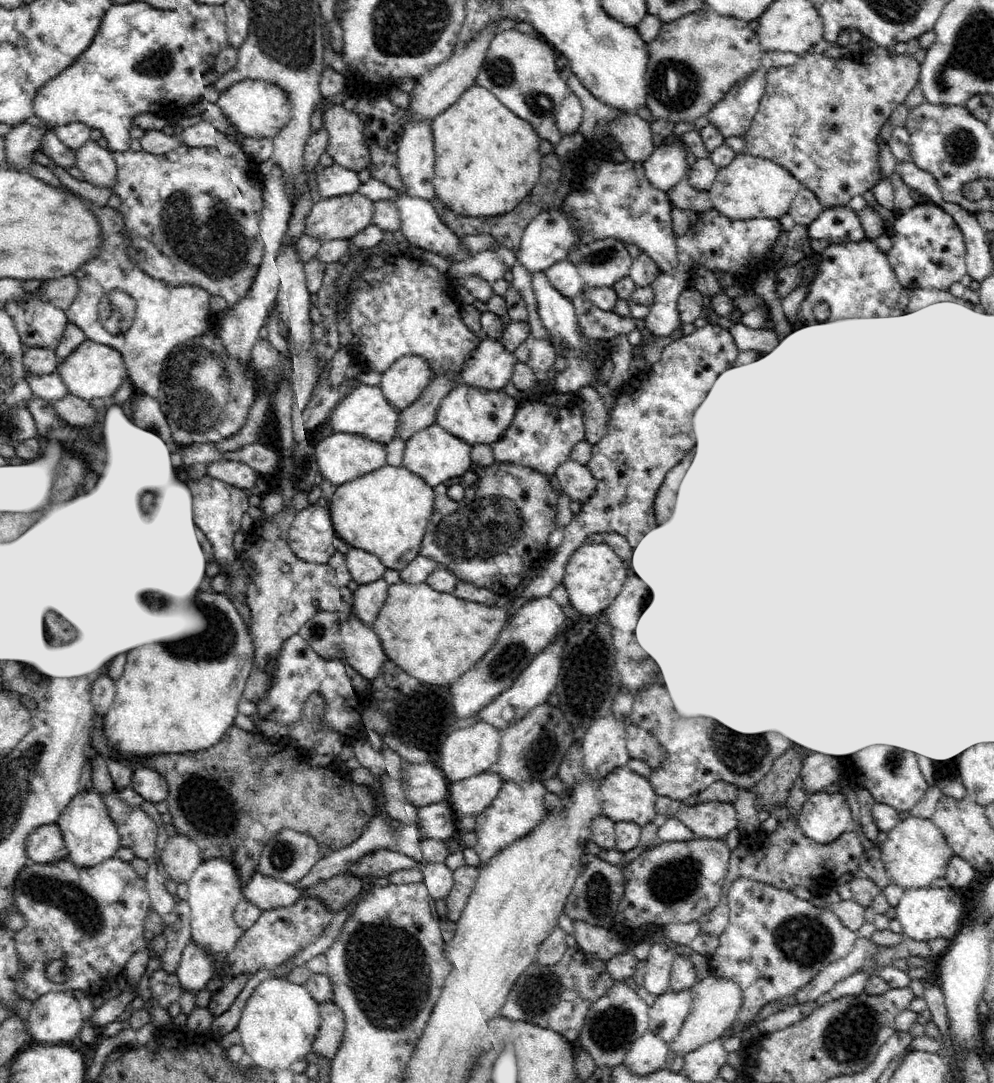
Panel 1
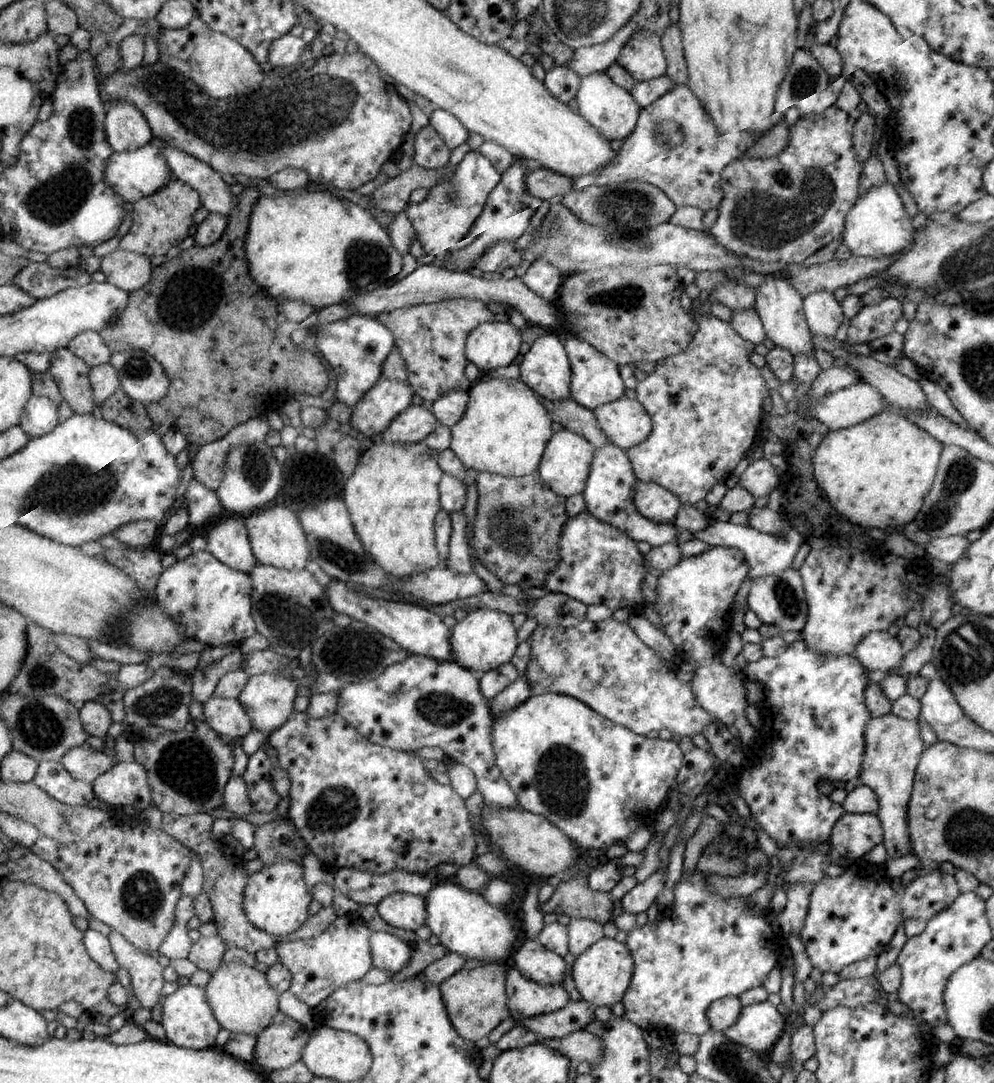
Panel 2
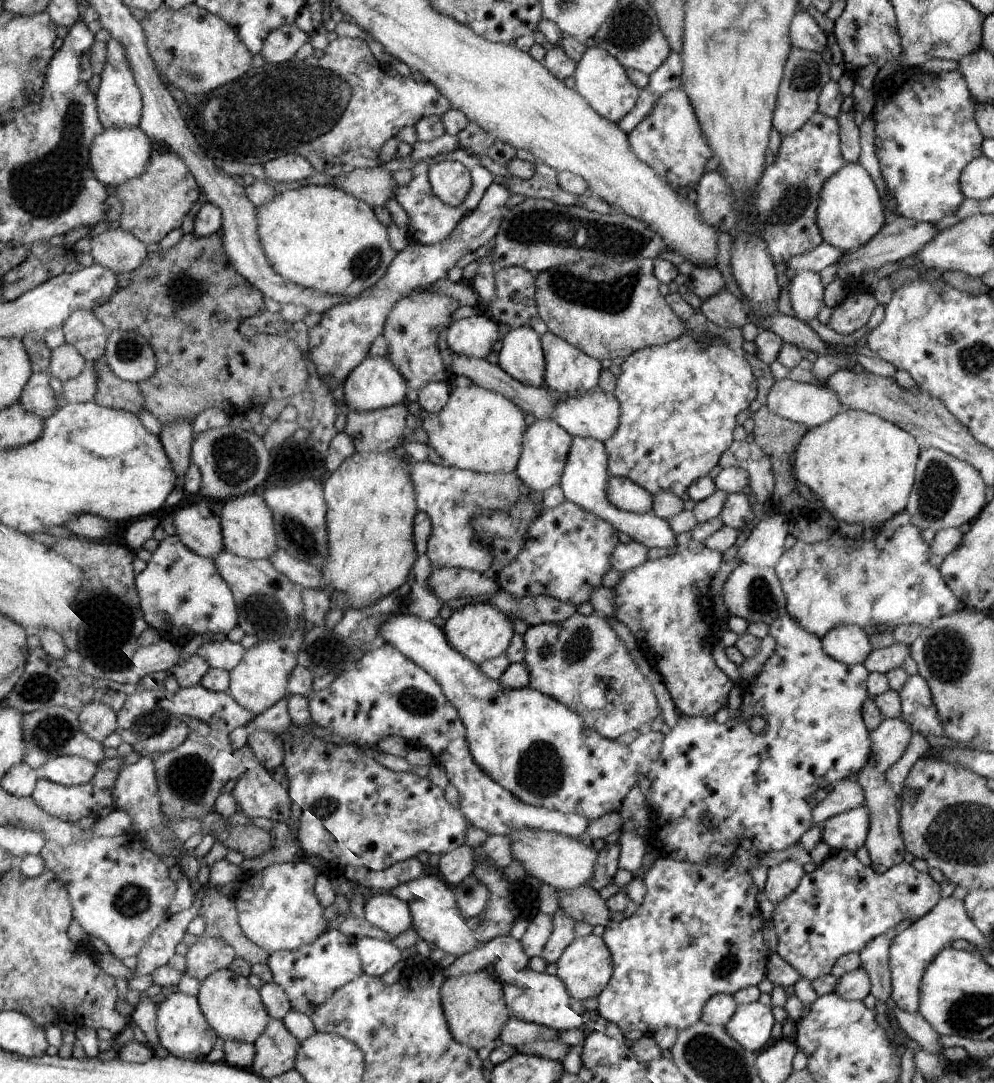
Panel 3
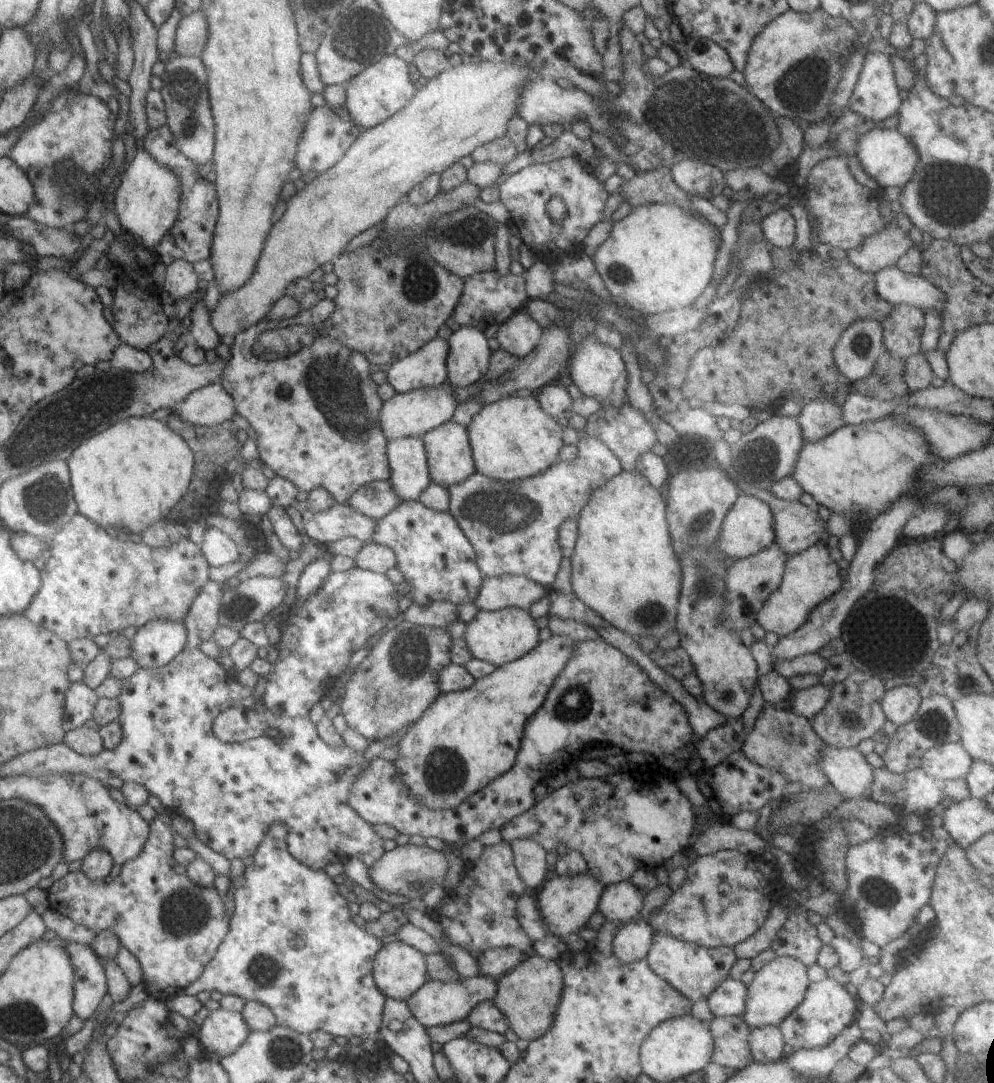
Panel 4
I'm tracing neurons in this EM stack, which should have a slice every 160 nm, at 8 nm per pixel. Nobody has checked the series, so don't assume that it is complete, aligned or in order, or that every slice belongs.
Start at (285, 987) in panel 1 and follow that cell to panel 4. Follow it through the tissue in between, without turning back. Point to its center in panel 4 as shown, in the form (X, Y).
(980, 363)

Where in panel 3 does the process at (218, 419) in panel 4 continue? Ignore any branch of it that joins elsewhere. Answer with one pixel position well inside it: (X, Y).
(804, 403)

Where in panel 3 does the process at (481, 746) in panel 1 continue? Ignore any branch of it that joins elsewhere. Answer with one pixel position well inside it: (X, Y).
(250, 530)

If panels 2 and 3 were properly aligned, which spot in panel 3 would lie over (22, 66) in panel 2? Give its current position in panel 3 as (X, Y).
(23, 54)

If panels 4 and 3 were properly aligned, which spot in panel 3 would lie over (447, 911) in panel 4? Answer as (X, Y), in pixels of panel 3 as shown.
(538, 904)

